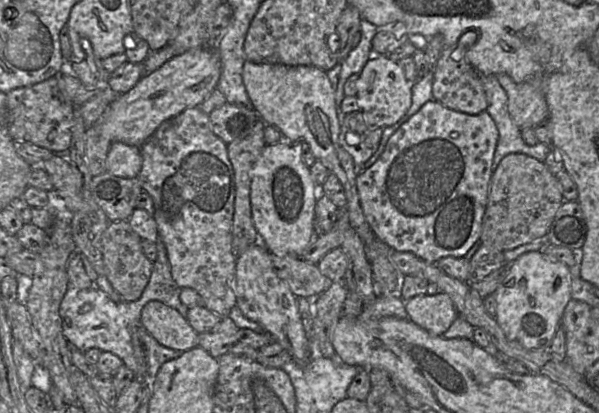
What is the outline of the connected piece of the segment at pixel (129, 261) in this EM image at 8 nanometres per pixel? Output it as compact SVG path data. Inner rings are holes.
M128 220L109 222L101 238L105 275L121 300L137 300L151 277L153 263L142 251L141 238L131 229Z

